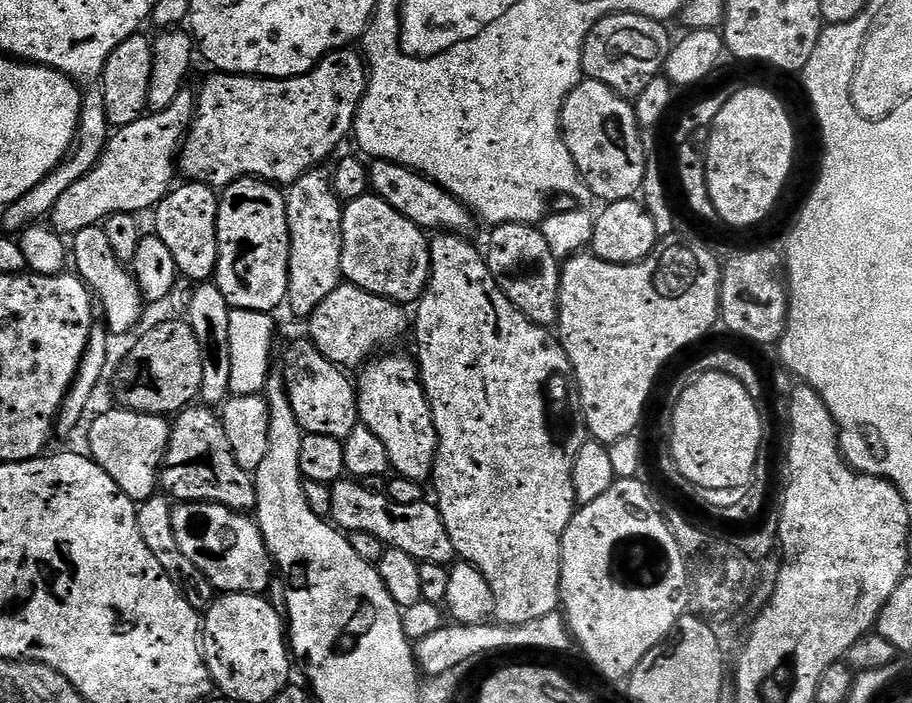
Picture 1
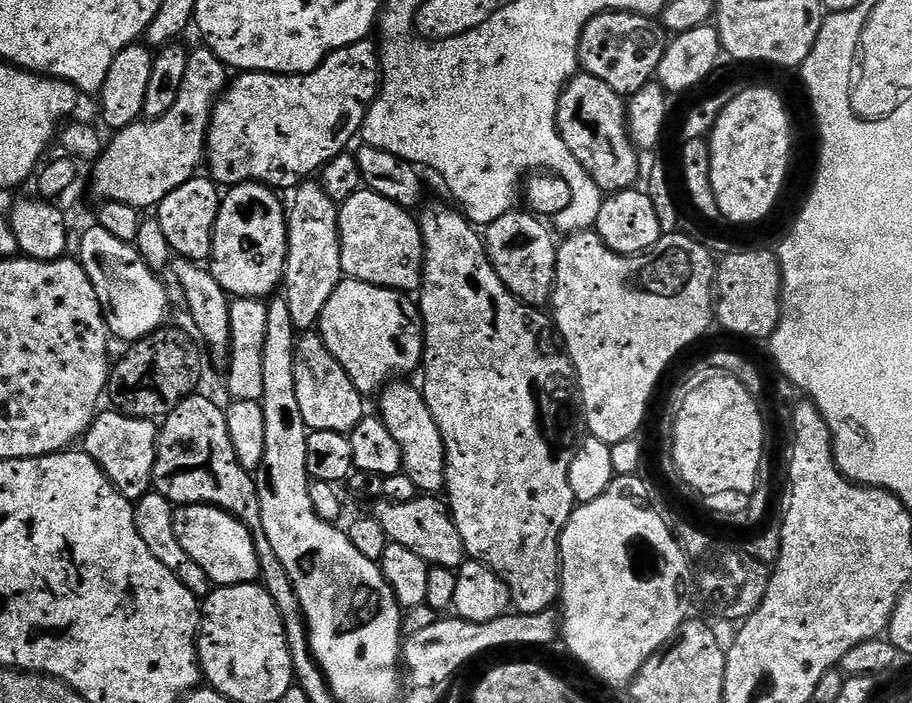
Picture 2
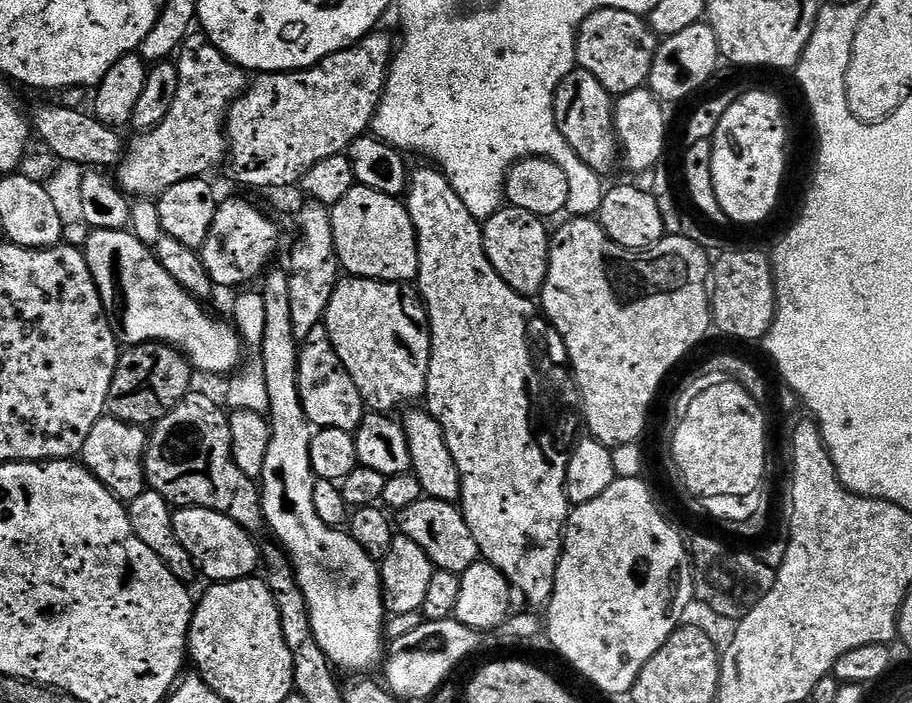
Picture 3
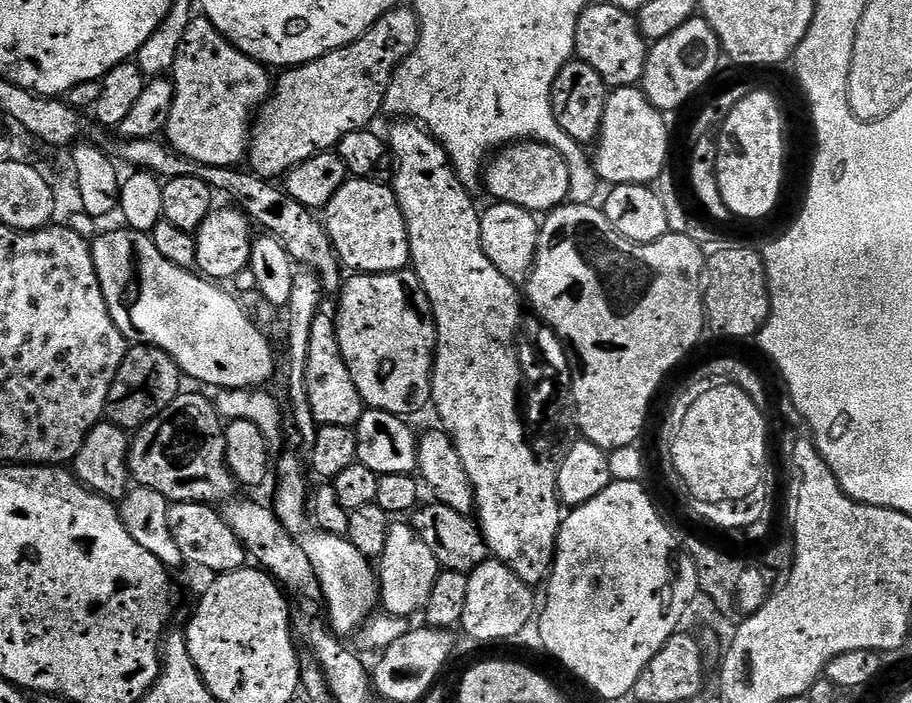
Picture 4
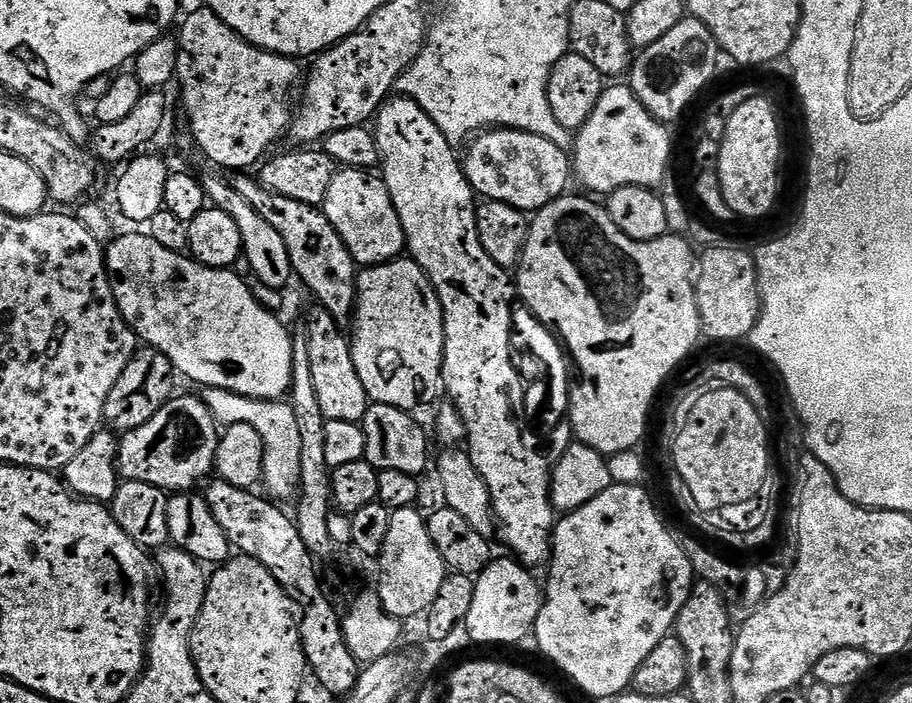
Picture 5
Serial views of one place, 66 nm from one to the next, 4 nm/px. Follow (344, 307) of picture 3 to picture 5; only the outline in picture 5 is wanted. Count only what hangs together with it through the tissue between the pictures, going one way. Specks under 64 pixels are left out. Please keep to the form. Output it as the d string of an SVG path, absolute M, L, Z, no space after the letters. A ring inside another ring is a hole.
M397 258L388 261L386 264L374 264L365 267L356 277L356 311L354 319L351 321L350 343L352 345L352 357L354 358L354 370L358 370L358 378L362 381L362 386L366 386L366 394L369 401L374 404L385 404L394 406L403 412L415 413L416 408L423 404L432 404L439 396L442 396L444 386L444 311L440 305L438 294L430 282L430 278L418 266L418 262L411 258Z

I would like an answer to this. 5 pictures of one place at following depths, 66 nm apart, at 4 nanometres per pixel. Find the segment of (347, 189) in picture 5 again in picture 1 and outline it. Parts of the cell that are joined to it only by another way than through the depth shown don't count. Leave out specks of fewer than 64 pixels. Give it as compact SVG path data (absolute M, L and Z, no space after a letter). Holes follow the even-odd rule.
M375 194L349 200L343 209L341 277L401 306L419 301L432 275L432 250L429 237L424 237L425 229L398 214L390 202Z

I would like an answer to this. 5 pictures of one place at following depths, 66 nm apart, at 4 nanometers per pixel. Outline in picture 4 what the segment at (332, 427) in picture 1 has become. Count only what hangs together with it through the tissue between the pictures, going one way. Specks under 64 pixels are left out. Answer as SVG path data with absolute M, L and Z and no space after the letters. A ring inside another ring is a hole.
M321 310L314 318L314 326L310 326L310 354L306 354L306 390L310 394L310 408L314 410L317 425L355 428L356 423L366 411L364 399L358 394L358 386L354 386L354 378L350 378L350 370L346 368L346 362L338 344L335 315L328 310Z

